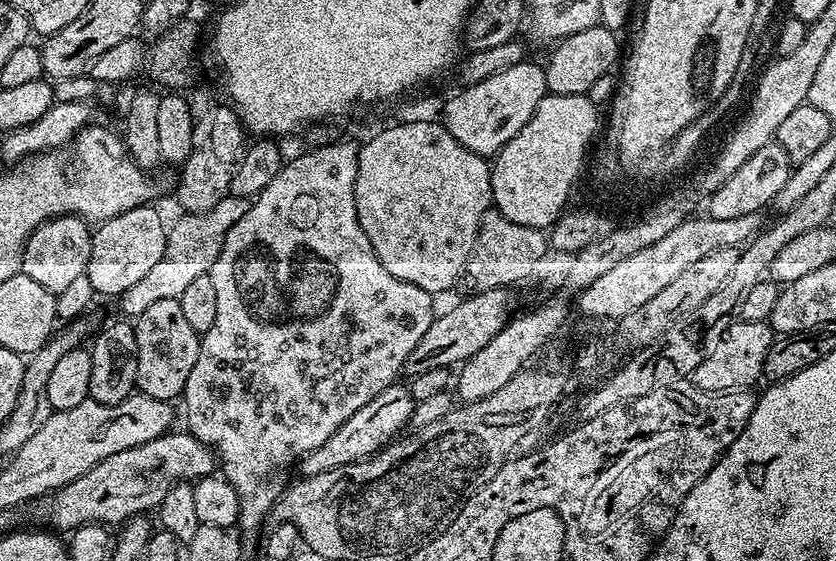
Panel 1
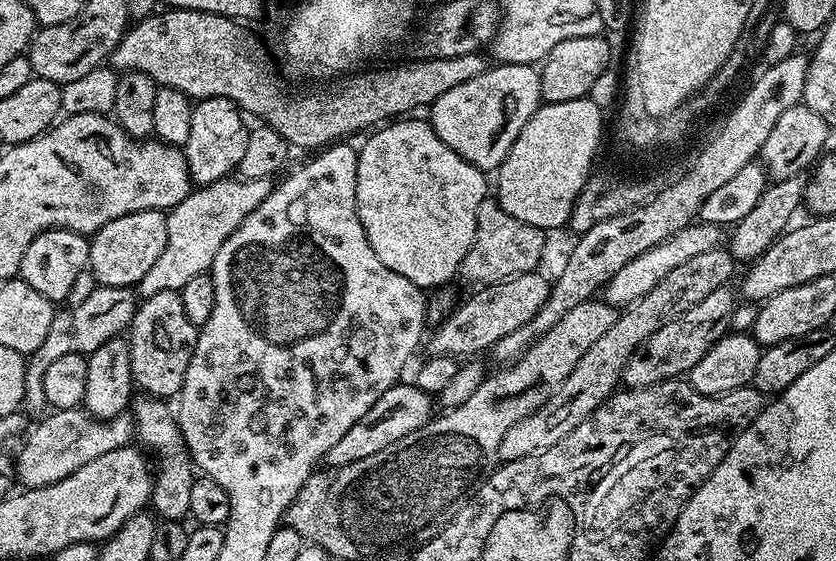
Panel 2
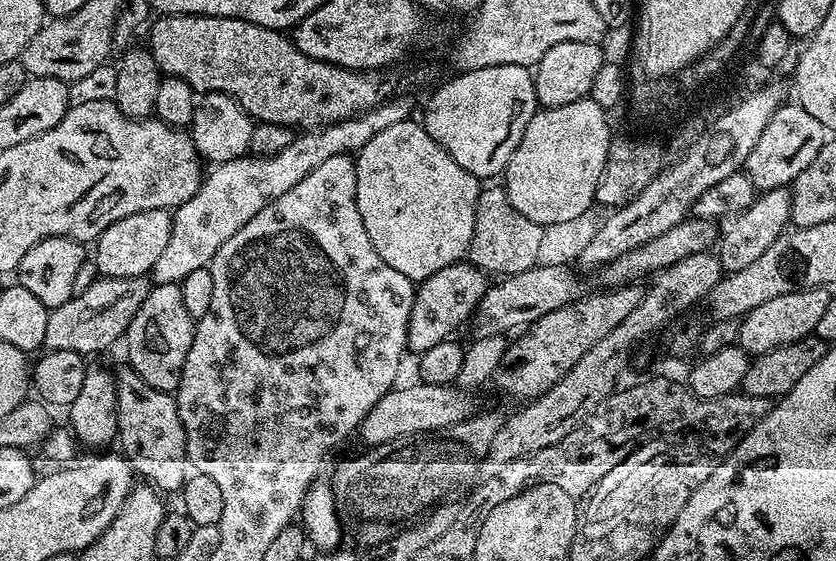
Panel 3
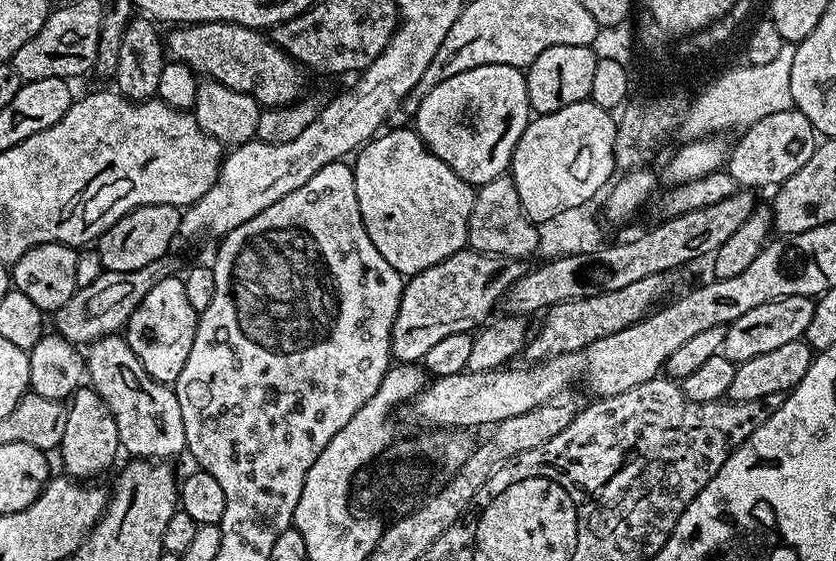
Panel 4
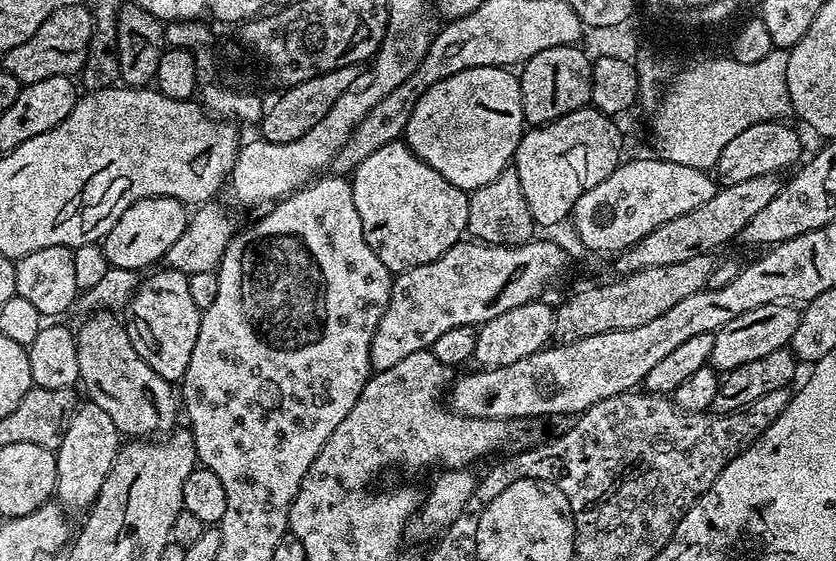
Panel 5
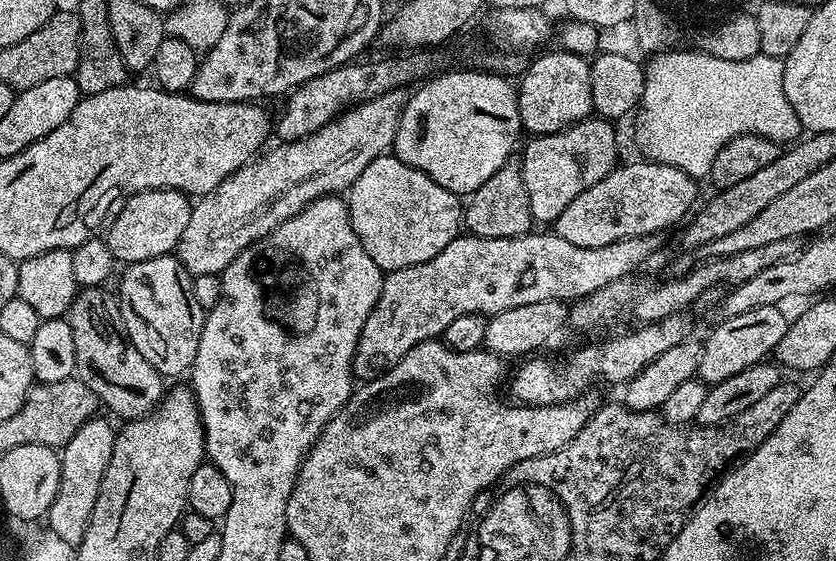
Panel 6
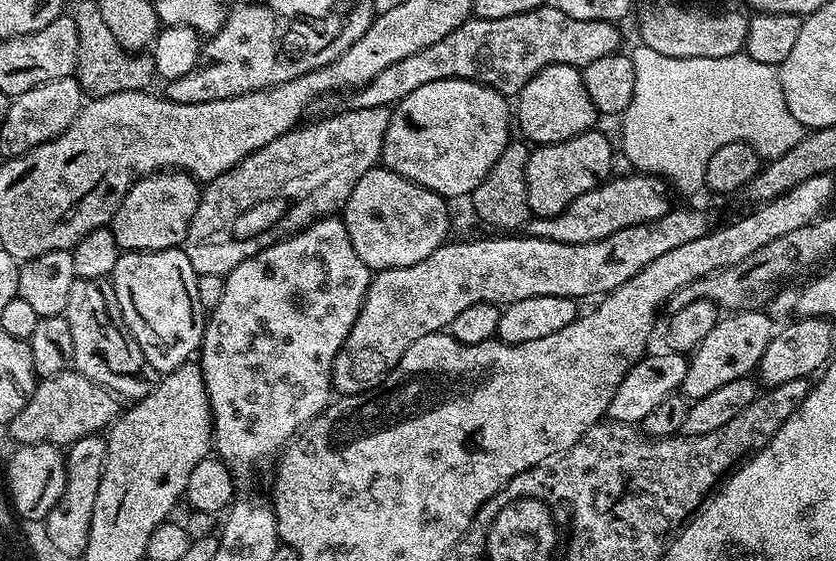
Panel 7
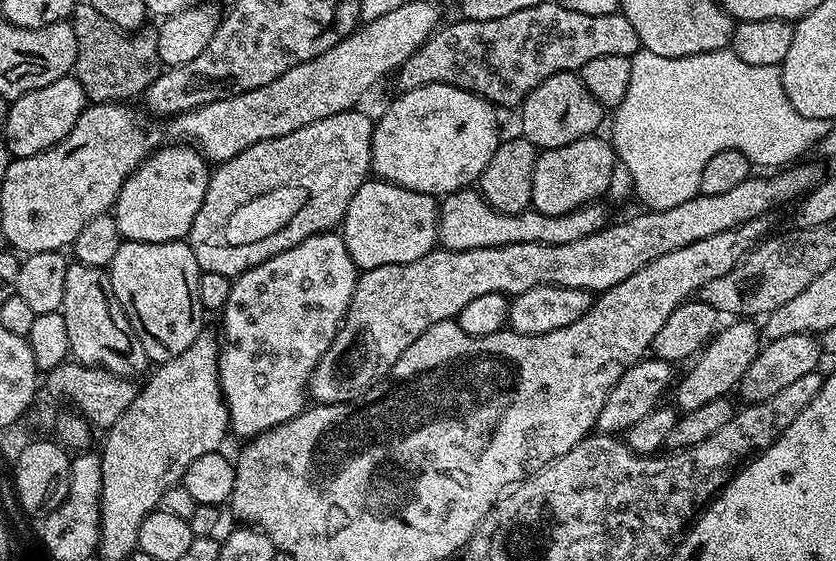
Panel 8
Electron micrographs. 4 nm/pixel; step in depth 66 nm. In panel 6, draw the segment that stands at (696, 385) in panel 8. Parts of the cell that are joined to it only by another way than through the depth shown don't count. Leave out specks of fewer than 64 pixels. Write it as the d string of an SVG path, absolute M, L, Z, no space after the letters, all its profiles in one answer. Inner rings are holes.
M761 304L754 310L746 310L746 314L721 319L721 324L702 340L695 375L711 386L726 382L726 378L734 378L734 374L746 370L746 366L754 366L769 359L775 353L778 342L782 342L782 334L786 334L790 323L782 309L774 304Z

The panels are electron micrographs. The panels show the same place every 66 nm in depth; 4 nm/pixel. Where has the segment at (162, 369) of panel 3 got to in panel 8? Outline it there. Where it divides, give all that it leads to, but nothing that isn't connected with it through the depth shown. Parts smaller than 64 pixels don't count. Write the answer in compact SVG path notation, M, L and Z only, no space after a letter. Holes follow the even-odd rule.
M121 239L118 251L114 253L110 265L110 275L114 294L118 294L118 302L122 302L122 310L126 310L126 318L138 334L142 342L142 350L146 350L149 361L153 365L165 364L167 360L178 358L186 346L190 346L205 331L206 313L202 306L202 298L198 298L198 278L201 270L194 258L194 250L184 240L174 242L134 242Z

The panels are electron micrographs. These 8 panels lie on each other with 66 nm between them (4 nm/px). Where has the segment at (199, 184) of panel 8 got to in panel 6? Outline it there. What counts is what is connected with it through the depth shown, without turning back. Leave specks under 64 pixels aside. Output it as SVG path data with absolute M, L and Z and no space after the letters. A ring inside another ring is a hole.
M155 188L134 194L106 229L110 254L121 265L146 262L146 258L158 258L175 253L186 225L190 223L193 201L183 192L173 188Z

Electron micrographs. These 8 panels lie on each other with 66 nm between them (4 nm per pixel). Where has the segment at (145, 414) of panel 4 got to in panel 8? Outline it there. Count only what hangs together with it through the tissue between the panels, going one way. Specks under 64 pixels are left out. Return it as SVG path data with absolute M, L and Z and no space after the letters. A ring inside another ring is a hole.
M69 263L66 294L62 294L59 312L66 318L70 353L79 363L87 364L89 368L105 368L107 372L125 378L143 377L149 371L146 350L142 350L142 342L138 334L134 334L126 310L122 310L122 302L118 302L118 294L114 294L112 277L105 269Z

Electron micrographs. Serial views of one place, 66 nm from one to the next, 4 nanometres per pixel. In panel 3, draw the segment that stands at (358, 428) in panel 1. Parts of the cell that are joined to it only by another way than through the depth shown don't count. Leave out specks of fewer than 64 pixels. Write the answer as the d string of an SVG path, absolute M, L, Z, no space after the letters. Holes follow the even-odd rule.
M423 382L408 384L405 388L393 387L392 391L375 404L360 423L358 436L365 440L369 449L391 445L405 438L419 436L426 432L440 432L473 415L472 400L463 387L443 384L434 386Z

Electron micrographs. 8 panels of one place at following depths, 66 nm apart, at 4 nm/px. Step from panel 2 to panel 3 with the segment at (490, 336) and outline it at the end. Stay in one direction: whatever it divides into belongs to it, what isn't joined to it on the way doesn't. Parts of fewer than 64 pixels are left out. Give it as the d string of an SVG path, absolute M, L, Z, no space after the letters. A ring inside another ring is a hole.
M537 264L530 270L522 270L522 274L497 279L488 287L471 317L471 327L476 327L475 335L504 336L509 334L508 332L515 333L542 318L542 314L550 314L550 310L558 310L572 300L580 299L585 295L586 288L571 270L567 264L556 266Z

